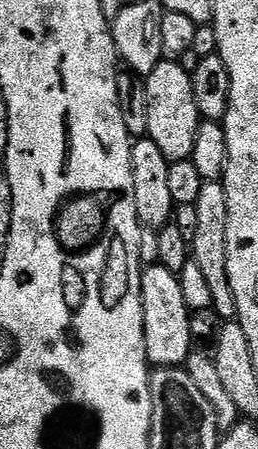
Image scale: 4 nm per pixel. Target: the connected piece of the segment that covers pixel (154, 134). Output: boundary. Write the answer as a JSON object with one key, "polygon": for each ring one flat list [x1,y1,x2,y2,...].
{"polygon":[[162,60,154,72,146,76,146,89,148,91,148,132,147,137,158,144,162,156,166,156,169,163,186,162,191,159,194,152,194,140,202,121,198,112,198,104,194,104,194,88,192,87,192,75,187,74,180,67,179,61]]}

